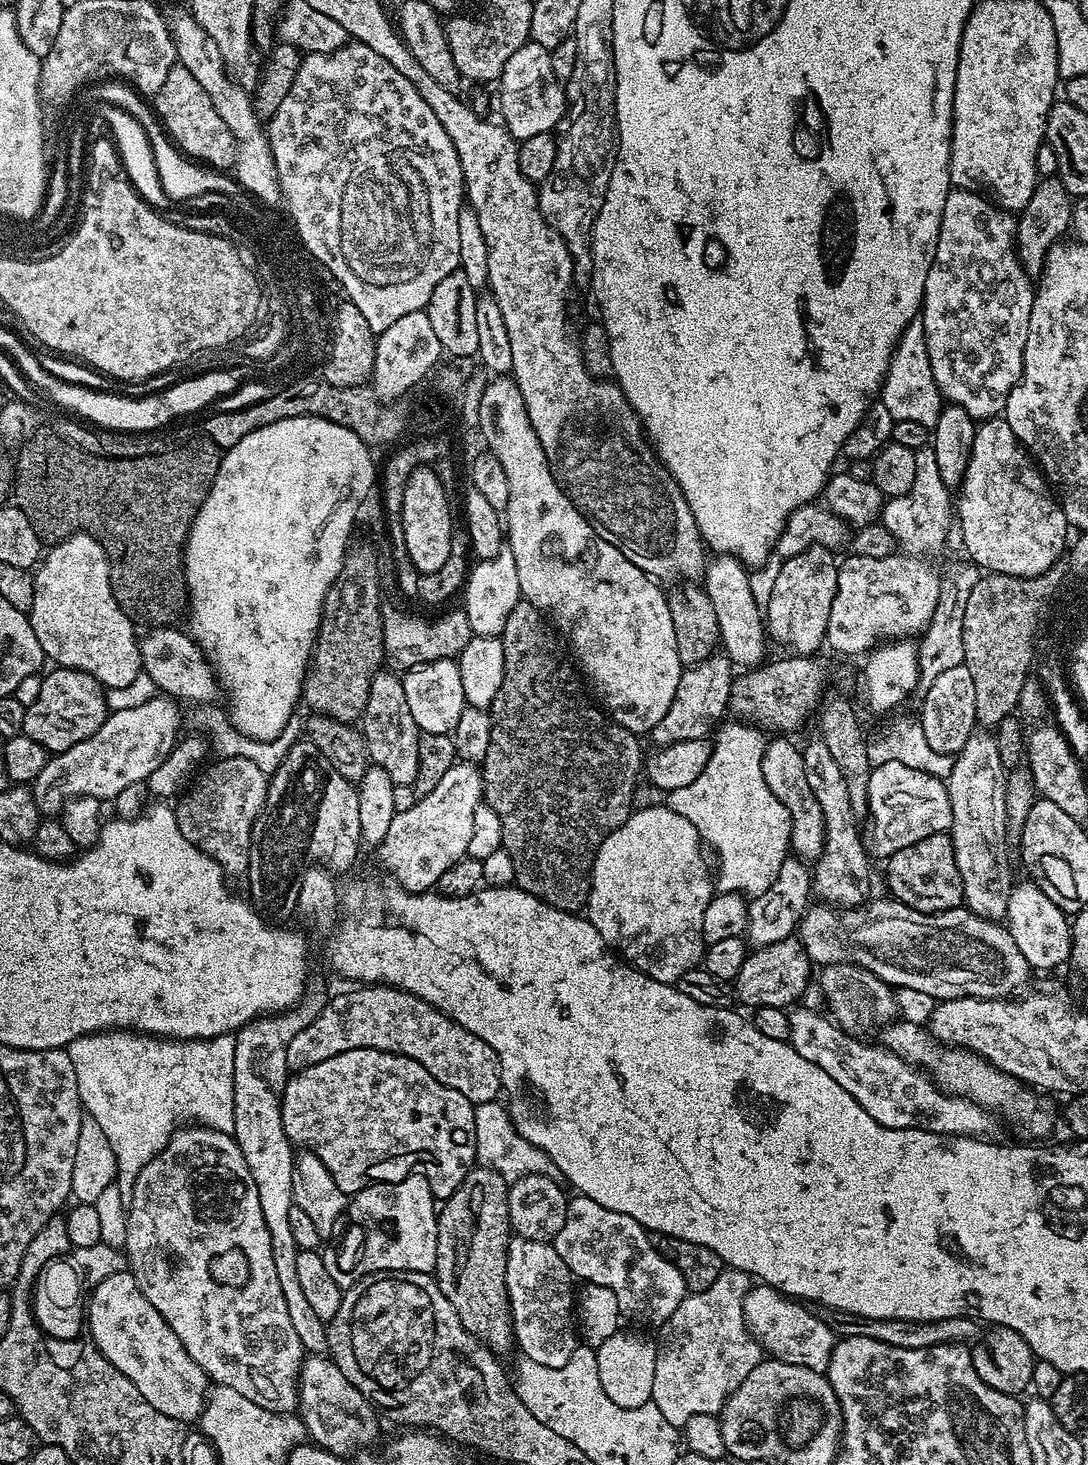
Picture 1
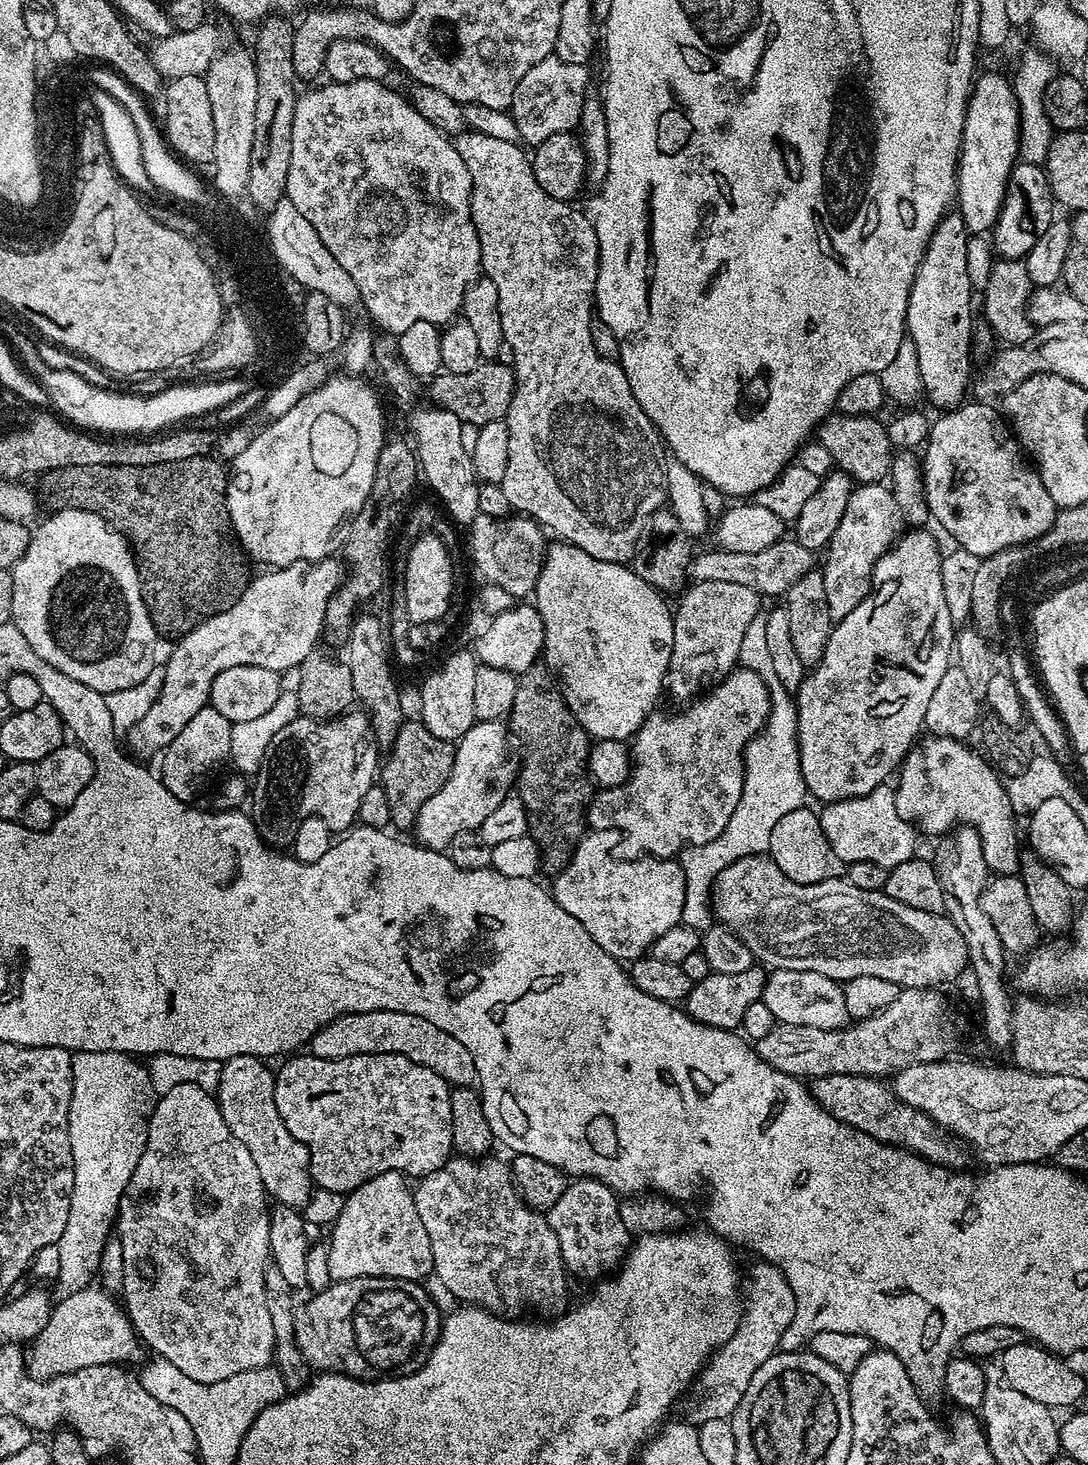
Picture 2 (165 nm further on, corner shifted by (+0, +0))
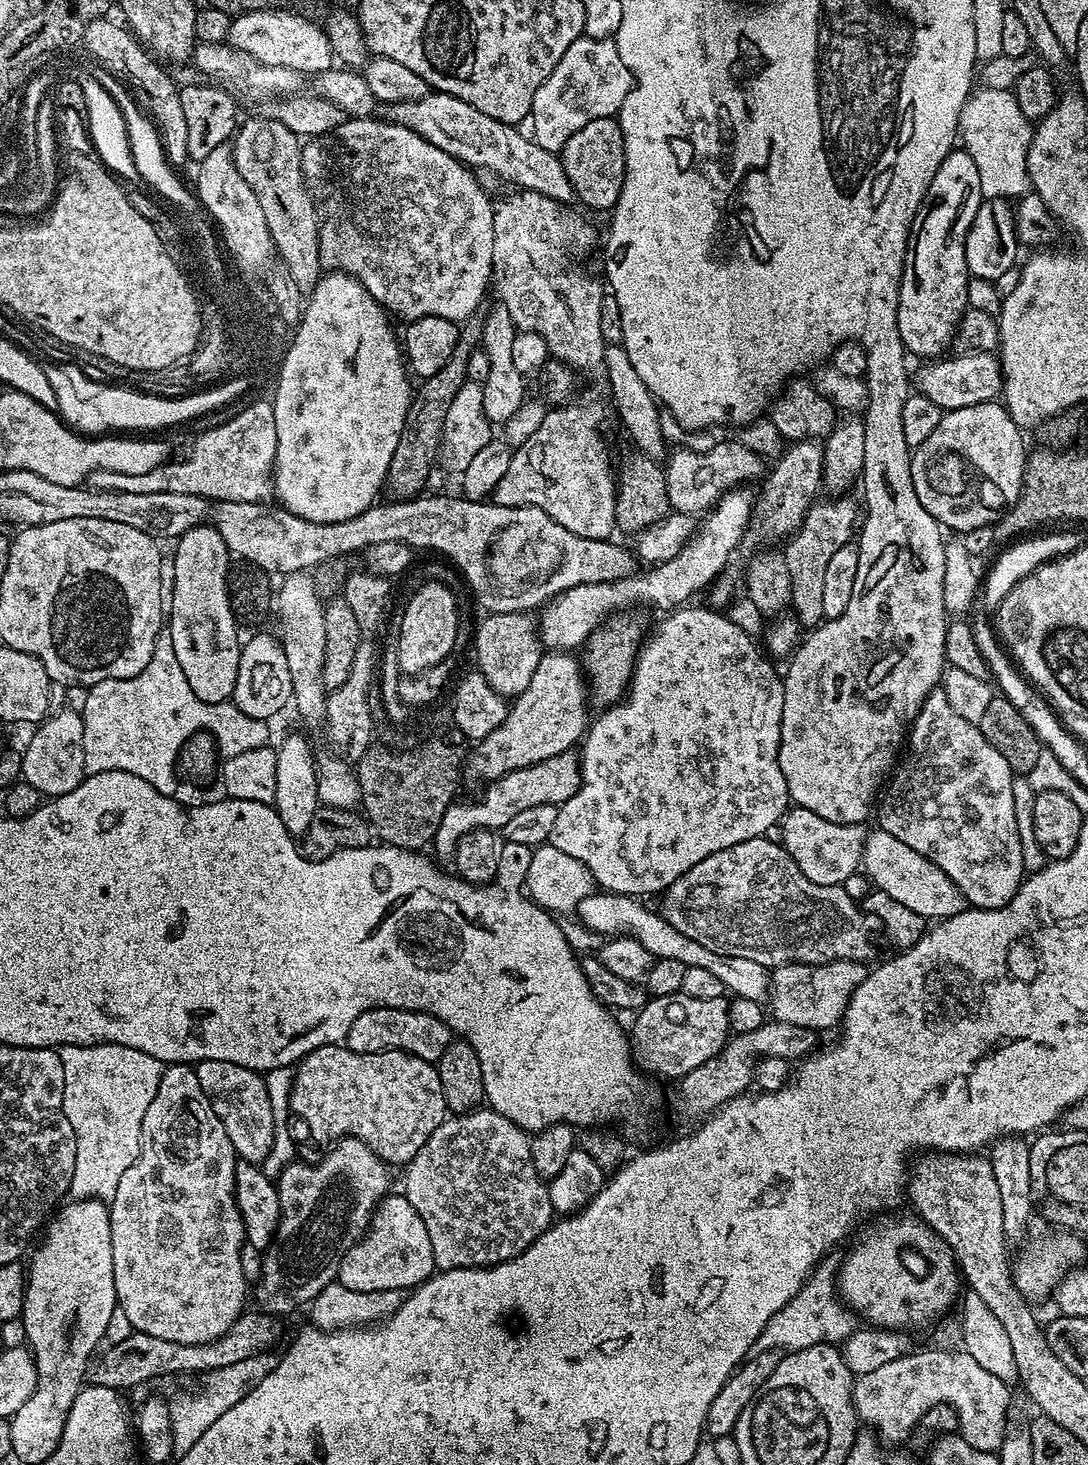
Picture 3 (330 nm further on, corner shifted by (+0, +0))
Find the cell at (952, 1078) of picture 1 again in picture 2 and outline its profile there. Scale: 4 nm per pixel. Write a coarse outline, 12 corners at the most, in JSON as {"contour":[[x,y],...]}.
{"contour":[[773,969],[761,999],[777,1023],[850,1020],[843,985],[817,971]]}

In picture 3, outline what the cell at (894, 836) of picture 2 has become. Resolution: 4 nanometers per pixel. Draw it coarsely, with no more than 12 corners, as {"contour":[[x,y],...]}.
{"contour":[[789,807],[779,839],[805,880],[844,886],[866,828]]}

